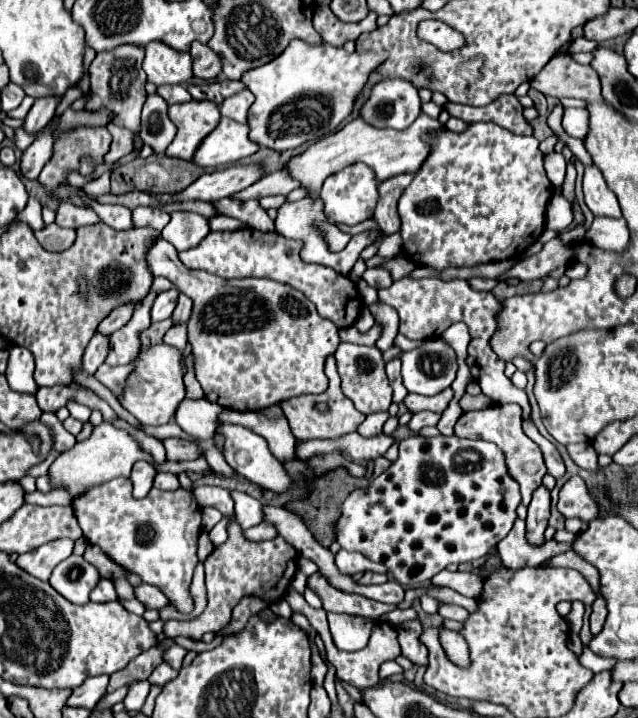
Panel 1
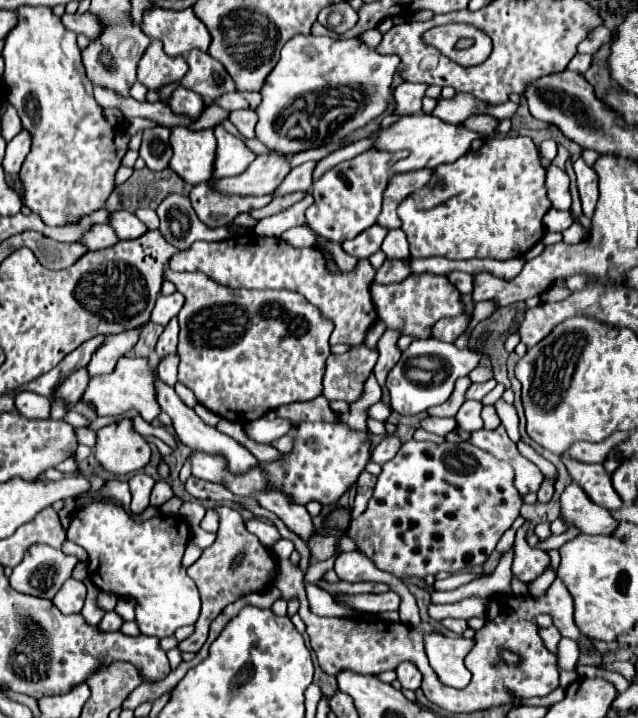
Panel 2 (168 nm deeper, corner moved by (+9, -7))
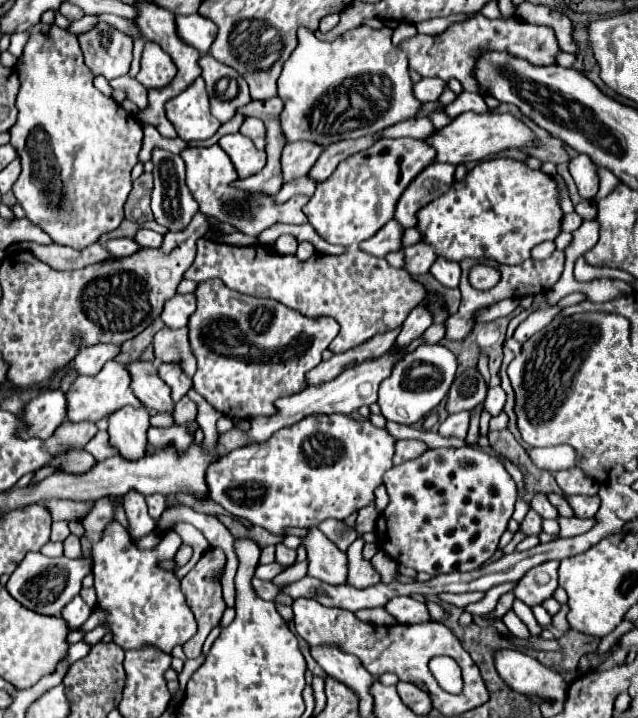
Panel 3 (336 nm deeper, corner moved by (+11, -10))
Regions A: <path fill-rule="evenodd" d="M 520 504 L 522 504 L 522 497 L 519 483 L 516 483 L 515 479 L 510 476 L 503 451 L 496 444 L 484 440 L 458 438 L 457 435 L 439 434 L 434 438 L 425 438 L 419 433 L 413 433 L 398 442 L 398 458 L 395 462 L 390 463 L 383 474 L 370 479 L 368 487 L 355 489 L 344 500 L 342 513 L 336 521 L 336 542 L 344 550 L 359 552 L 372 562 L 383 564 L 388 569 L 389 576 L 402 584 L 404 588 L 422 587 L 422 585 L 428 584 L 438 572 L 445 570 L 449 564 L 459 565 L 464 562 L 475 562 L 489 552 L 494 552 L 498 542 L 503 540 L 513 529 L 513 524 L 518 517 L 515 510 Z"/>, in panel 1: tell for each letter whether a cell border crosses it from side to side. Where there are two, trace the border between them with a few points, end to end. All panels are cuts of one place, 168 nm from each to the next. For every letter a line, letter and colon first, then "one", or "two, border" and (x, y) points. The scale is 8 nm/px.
A: one

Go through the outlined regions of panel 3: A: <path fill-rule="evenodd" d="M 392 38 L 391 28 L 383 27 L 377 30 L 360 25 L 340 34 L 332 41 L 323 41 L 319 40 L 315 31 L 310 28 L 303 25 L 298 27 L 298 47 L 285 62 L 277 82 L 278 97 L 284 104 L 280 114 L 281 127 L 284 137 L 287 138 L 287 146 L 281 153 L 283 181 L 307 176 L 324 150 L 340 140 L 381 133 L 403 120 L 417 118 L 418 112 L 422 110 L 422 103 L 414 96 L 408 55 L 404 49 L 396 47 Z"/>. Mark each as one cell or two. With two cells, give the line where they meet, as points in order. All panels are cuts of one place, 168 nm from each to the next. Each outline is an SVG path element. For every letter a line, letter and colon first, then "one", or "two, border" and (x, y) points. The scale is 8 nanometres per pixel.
A: two, border (287, 143), (303, 139), (318, 142), (325, 148)

